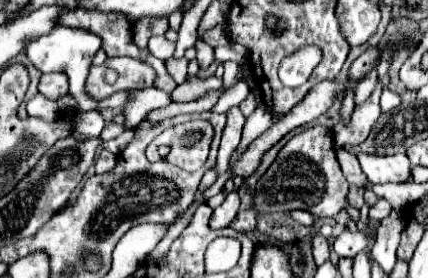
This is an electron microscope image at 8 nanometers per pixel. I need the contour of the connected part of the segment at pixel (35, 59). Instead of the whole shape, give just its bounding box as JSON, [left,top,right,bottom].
[24,26,102,112]

